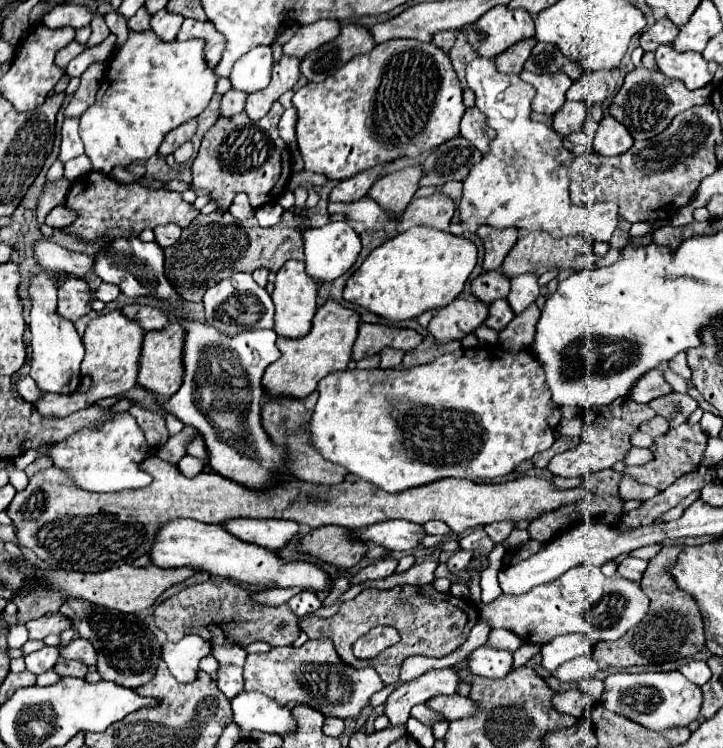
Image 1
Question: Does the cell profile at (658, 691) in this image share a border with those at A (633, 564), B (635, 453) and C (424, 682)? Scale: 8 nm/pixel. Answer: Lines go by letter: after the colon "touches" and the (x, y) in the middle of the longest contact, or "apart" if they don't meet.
A: apart
B: apart
C: apart

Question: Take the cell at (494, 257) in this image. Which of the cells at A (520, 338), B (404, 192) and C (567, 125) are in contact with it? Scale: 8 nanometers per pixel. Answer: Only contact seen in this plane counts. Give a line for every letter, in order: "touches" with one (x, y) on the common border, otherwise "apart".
A: apart
B: apart
C: apart

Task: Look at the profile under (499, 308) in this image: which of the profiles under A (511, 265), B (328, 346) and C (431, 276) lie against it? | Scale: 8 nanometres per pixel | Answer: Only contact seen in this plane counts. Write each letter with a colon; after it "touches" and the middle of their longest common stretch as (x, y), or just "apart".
A: apart
B: apart
C: apart

